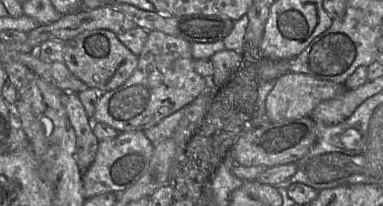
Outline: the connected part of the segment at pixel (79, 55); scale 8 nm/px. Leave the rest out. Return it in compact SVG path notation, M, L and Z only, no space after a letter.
M96 29L83 32L64 44L64 63L70 72L89 88L104 93L129 80L138 66L139 57L133 54L114 32Z

